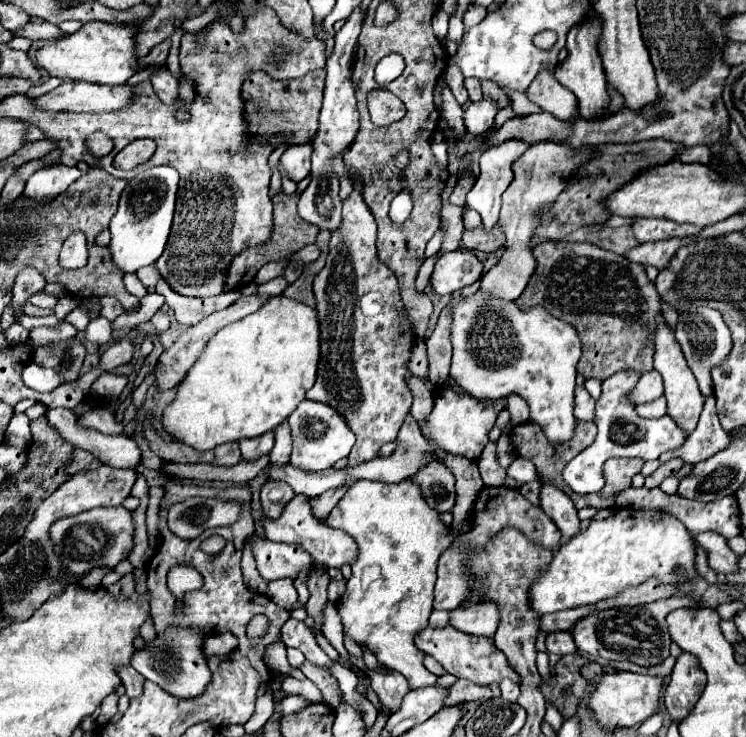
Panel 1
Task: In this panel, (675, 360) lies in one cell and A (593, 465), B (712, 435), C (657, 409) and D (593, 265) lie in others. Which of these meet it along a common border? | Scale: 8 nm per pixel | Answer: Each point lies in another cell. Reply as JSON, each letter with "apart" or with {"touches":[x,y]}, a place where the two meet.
{"A":{"touches":[677,423]},"B":{"touches":[699,415]},"C":{"touches":[666,402]},"D":{"touches":[654,343]}}

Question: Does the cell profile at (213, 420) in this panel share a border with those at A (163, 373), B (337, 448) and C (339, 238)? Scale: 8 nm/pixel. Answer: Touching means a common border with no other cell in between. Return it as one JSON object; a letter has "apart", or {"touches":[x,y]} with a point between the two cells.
{"A":{"touches":[217,332]},"B":{"touches":[295,409]},"C":{"touches":[320,352]}}

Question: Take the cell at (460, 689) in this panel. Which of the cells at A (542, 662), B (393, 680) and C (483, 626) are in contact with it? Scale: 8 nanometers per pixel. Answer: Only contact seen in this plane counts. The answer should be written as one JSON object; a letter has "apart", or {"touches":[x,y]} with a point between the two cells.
{"A":"apart","B":"apart","C":"apart"}

